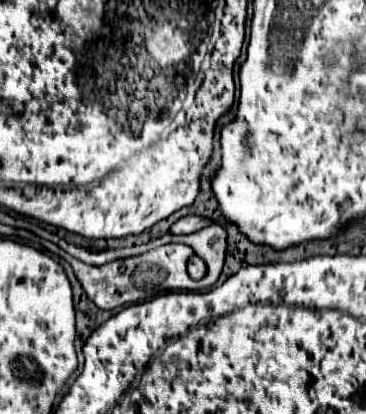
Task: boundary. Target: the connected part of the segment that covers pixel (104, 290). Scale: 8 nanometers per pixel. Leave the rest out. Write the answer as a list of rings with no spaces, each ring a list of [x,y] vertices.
[[[171,243],[137,257],[111,261],[101,267],[87,265],[87,297],[99,309],[115,309],[127,303],[153,299],[163,291],[205,291],[203,279],[193,281],[187,275],[187,261],[191,255],[193,249],[189,245]]]

